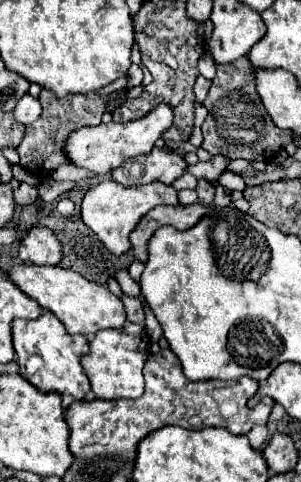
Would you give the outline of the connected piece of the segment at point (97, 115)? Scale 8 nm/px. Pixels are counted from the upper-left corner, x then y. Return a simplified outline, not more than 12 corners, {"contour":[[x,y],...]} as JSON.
{"contour":[[109,96],[55,98],[17,148],[21,166],[43,178],[67,164],[61,144],[79,126],[95,126]]}

